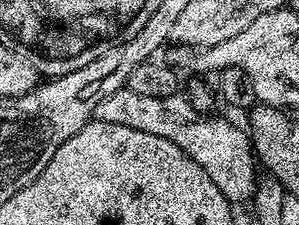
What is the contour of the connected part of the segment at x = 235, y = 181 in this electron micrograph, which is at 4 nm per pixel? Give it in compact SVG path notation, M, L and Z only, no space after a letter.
M126 86L105 97L105 101L101 101L95 110L95 119L109 125L129 125L129 129L141 129L141 133L153 133L157 137L165 137L165 141L173 141L177 149L193 157L193 161L197 161L197 165L213 177L213 185L221 189L226 199L235 205L246 204L254 195L257 184L255 152L248 132L242 126L234 127L229 120L218 119L217 116L193 109L191 102L179 93L169 97L144 97Z

